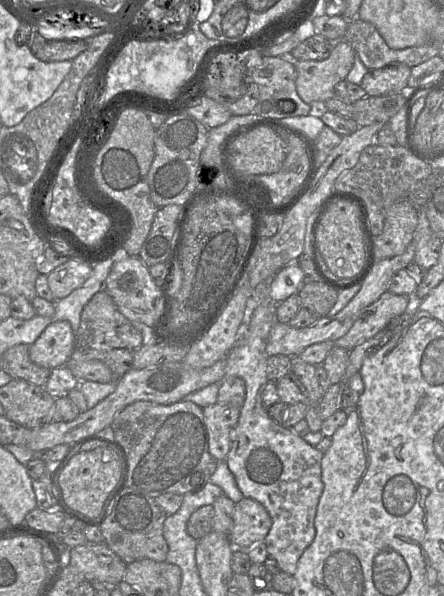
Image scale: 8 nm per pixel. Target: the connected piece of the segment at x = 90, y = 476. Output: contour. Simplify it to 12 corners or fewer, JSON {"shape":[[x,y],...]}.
{"shape":[[113,445],[76,453],[58,476],[60,507],[96,518],[119,482]]}

